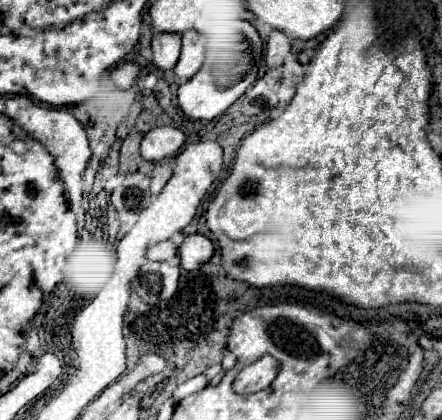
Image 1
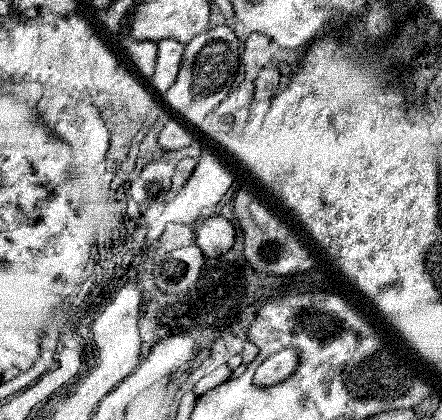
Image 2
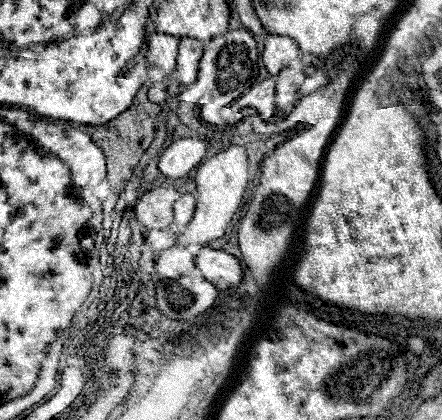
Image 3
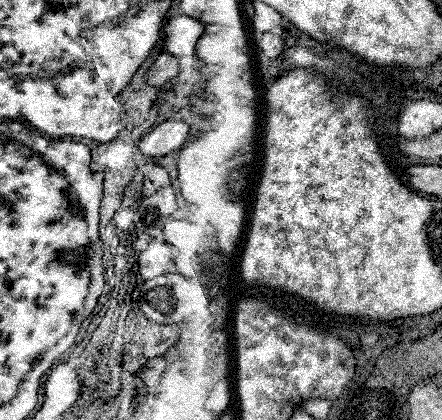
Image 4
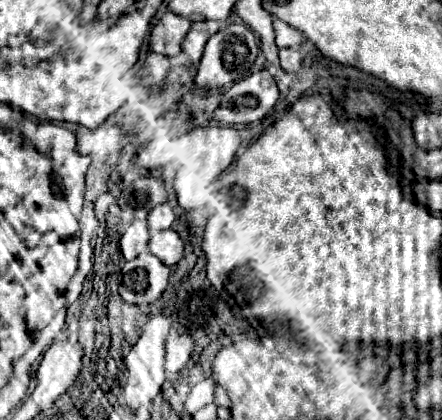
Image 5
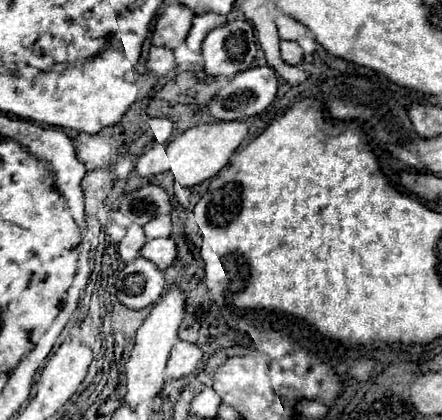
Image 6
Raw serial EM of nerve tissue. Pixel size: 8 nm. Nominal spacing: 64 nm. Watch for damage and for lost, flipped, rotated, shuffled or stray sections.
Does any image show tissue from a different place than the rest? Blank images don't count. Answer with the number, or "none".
none

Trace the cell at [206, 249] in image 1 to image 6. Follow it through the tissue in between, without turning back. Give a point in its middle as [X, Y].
[164, 252]

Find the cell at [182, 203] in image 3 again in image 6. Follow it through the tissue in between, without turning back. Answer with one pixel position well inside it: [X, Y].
[161, 227]

